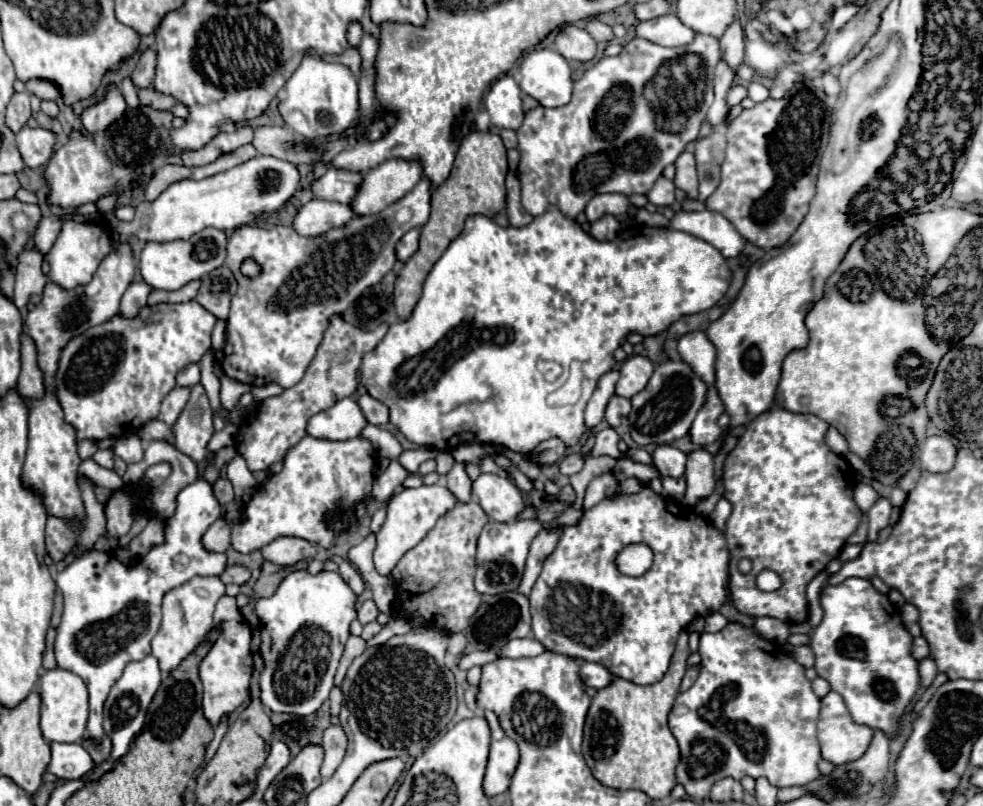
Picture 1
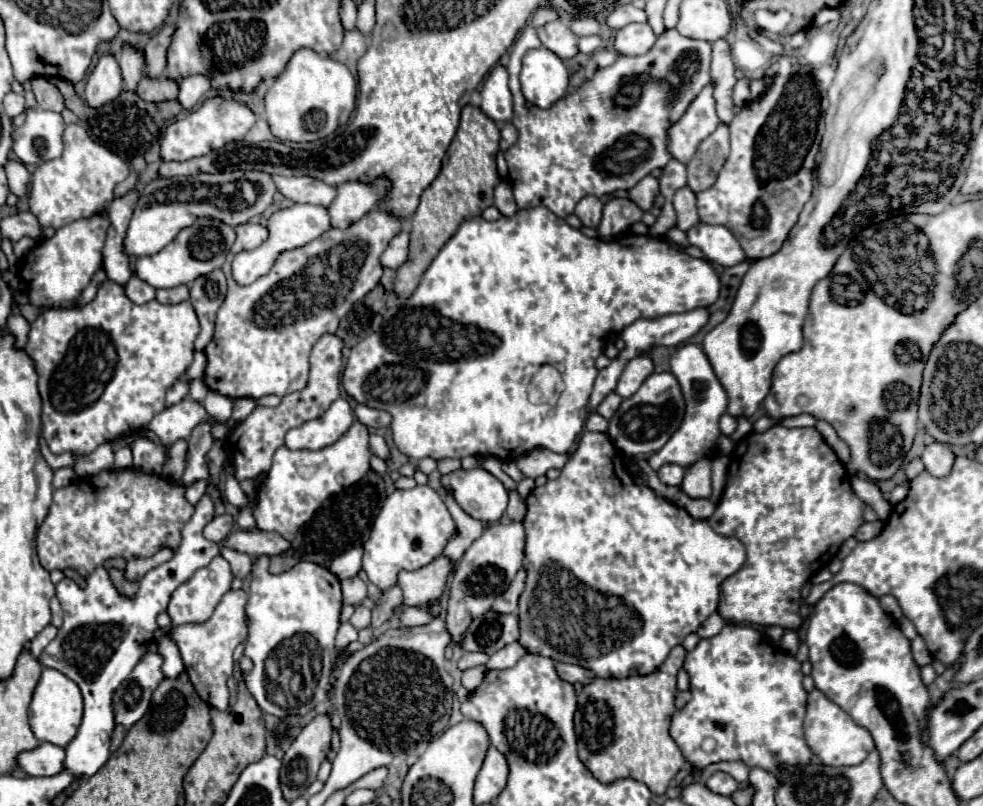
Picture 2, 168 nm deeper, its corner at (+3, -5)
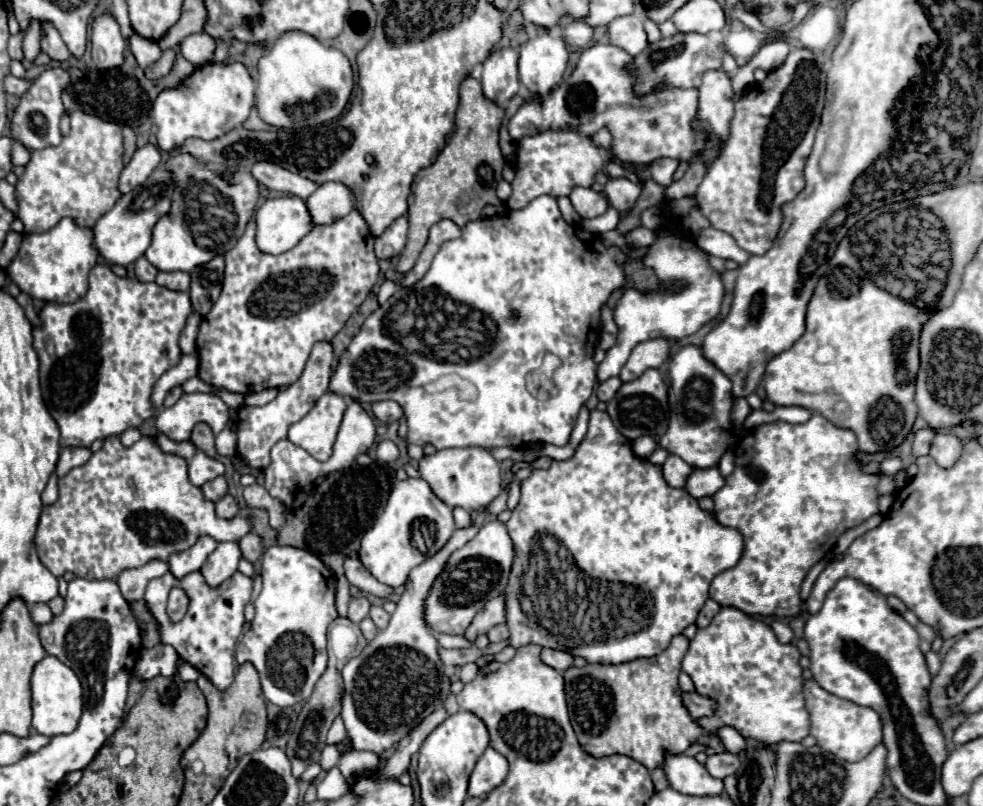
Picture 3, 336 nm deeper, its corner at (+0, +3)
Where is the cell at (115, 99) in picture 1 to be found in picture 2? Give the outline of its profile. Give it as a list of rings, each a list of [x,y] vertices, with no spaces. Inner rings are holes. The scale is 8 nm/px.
[[[101,56],[91,72],[85,88],[85,104],[89,108],[101,108],[109,100],[115,100],[123,92],[123,80],[119,64],[113,56]]]

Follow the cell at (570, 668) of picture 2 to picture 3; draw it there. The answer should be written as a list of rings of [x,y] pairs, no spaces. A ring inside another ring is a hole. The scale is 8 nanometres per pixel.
[[[542,648],[540,652],[540,660],[544,664],[548,664],[550,668],[564,672],[564,668],[572,666],[572,654],[570,652],[562,652],[562,650],[552,650],[552,648]]]

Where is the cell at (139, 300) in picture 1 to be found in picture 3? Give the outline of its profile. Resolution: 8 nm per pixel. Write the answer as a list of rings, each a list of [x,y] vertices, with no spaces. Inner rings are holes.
[[[140,256],[140,258],[136,260],[134,270],[136,270],[138,280],[144,280],[144,282],[154,282],[154,278],[156,278],[156,274],[158,274],[158,270],[146,260],[146,256]]]

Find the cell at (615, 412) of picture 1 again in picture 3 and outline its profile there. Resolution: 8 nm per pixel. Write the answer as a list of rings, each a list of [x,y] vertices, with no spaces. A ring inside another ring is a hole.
[[[614,376],[614,378],[608,378],[608,380],[600,382],[600,384],[598,384],[598,388],[596,388],[596,396],[598,396],[598,400],[602,400],[602,402],[612,400],[612,396],[614,396],[614,394],[616,394],[616,390],[620,388],[620,384],[622,384],[622,380],[620,380],[618,376]]]

